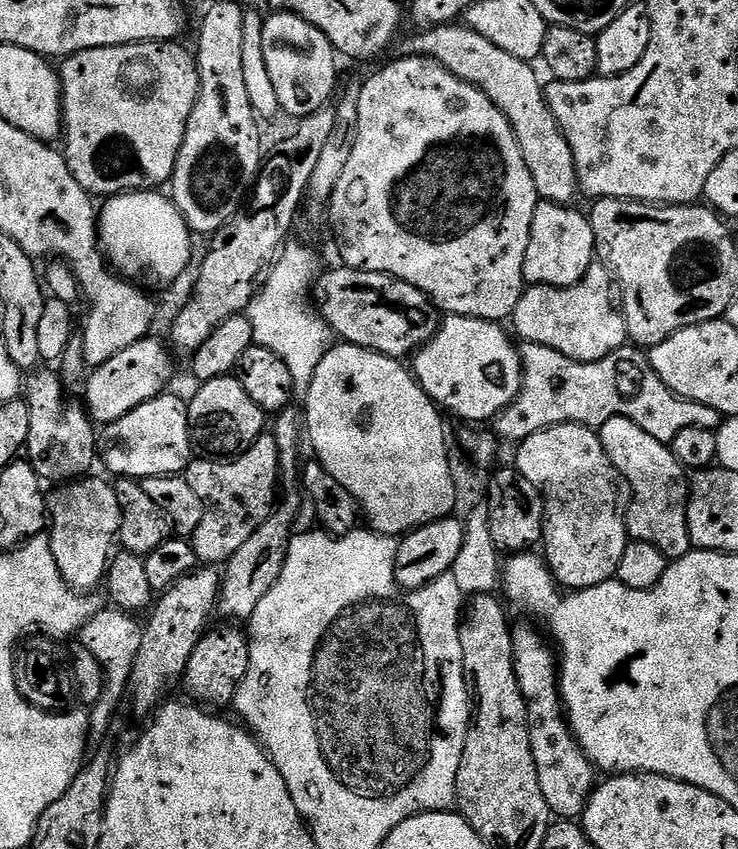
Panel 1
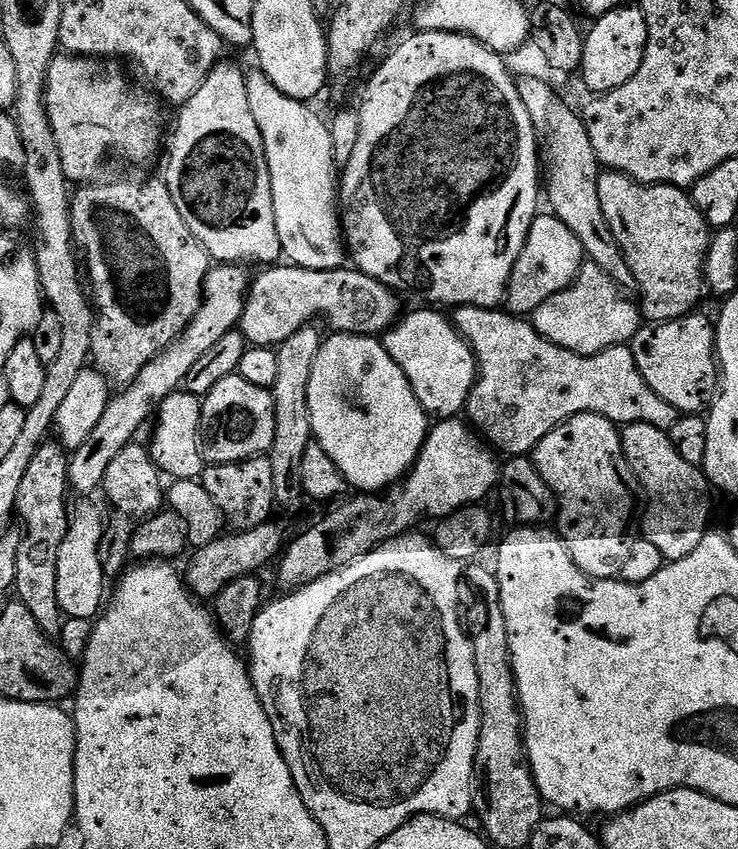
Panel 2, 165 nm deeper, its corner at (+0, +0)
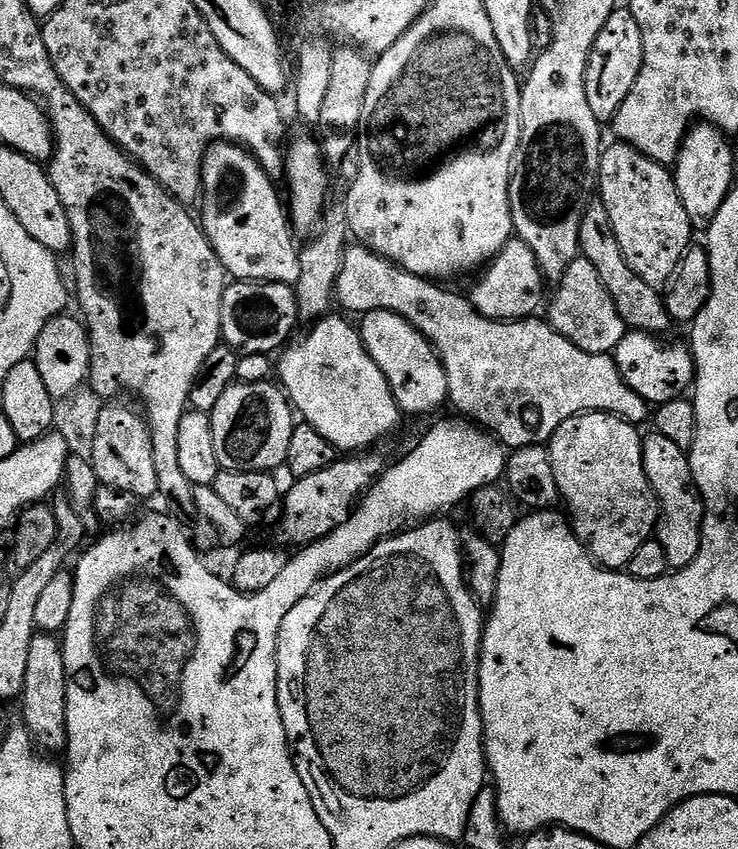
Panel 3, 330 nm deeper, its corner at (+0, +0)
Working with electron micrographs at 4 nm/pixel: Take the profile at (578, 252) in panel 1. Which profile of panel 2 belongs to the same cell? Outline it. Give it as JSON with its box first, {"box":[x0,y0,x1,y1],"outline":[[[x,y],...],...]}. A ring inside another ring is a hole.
{"box":[506,214,586,318],"outline":[[[551,214],[537,215],[530,226],[530,234],[522,246],[522,254],[510,274],[508,295],[506,297],[507,311],[521,318],[531,317],[533,312],[546,302],[546,298],[554,298],[562,290],[566,290],[580,275],[580,268],[586,263],[582,250],[582,242],[574,238],[570,226]]]}

